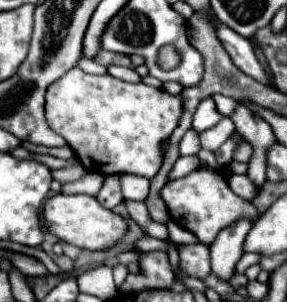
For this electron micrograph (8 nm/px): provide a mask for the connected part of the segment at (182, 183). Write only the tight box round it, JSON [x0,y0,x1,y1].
[163,167,259,243]

